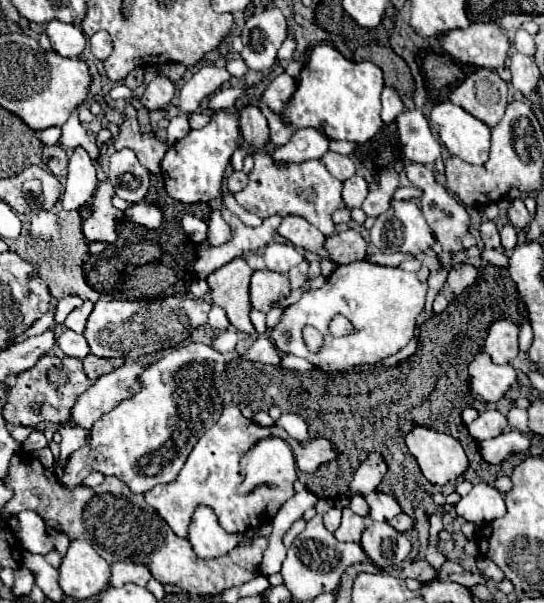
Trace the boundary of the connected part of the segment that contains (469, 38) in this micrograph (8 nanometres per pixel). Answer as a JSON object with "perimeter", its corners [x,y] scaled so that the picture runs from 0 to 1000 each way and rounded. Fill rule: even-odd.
{"perimeter":[[[868,38],[860,48],[824,51],[805,75],[838,101],[893,114],[926,111],[938,81],[934,58],[915,38]]]}

